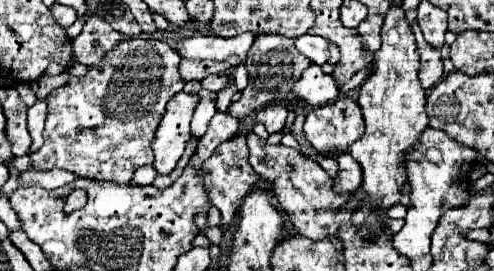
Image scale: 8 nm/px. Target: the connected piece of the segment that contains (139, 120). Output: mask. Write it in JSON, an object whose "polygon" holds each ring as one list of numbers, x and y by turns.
{"polygon":[[136,36,120,42,110,50,102,62,94,64,86,76,72,76,66,86,56,88,48,94,48,116,44,128,44,144,40,150,30,154,34,170,52,170,62,168,76,176,114,180,126,184,132,180,136,168,154,162,154,134,166,110,170,96,184,88,184,82,178,74,180,54,164,40]]}

